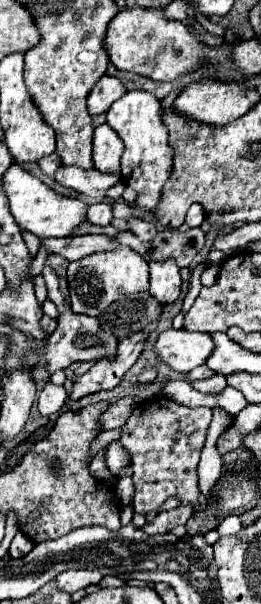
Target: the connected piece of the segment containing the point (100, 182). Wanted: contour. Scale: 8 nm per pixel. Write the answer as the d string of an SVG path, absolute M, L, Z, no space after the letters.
M59 167L55 171L55 181L63 187L83 193L89 199L103 199L107 189L113 187L121 177L113 173L101 173L97 169L79 169L79 167Z

